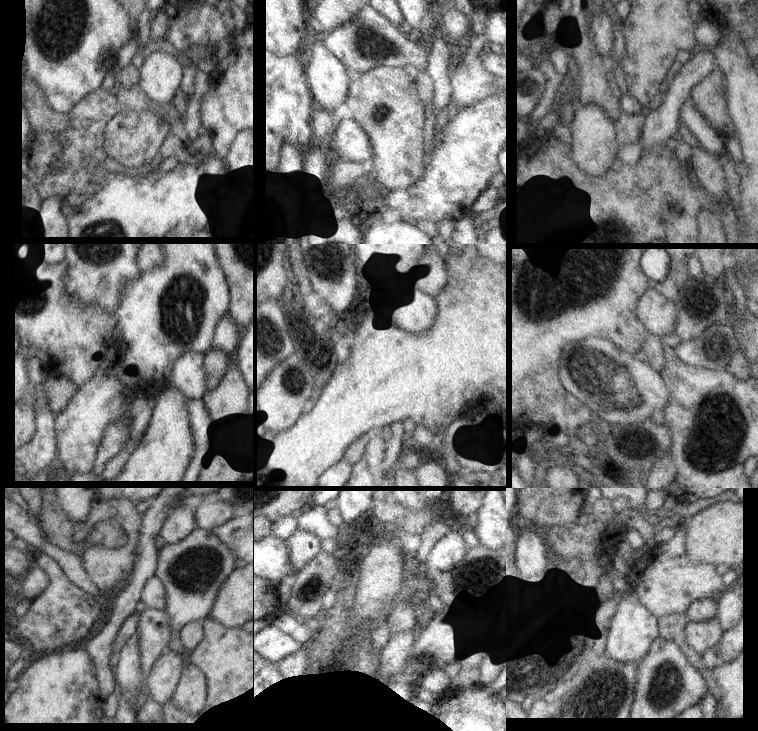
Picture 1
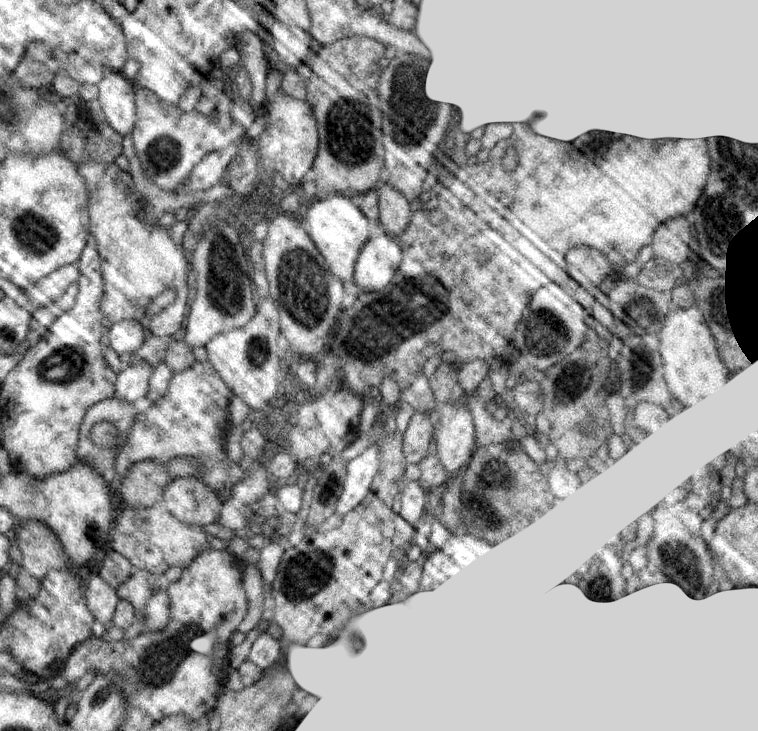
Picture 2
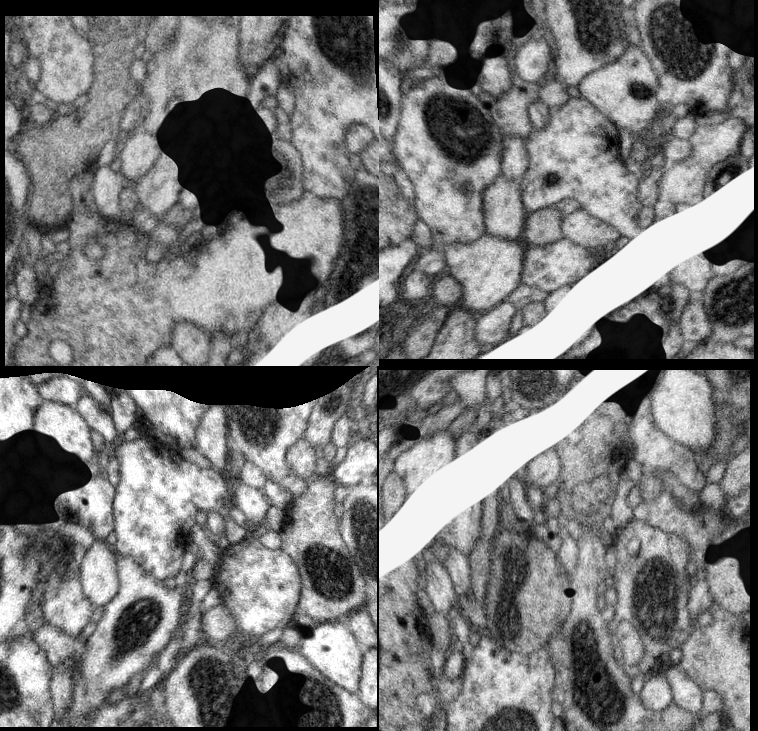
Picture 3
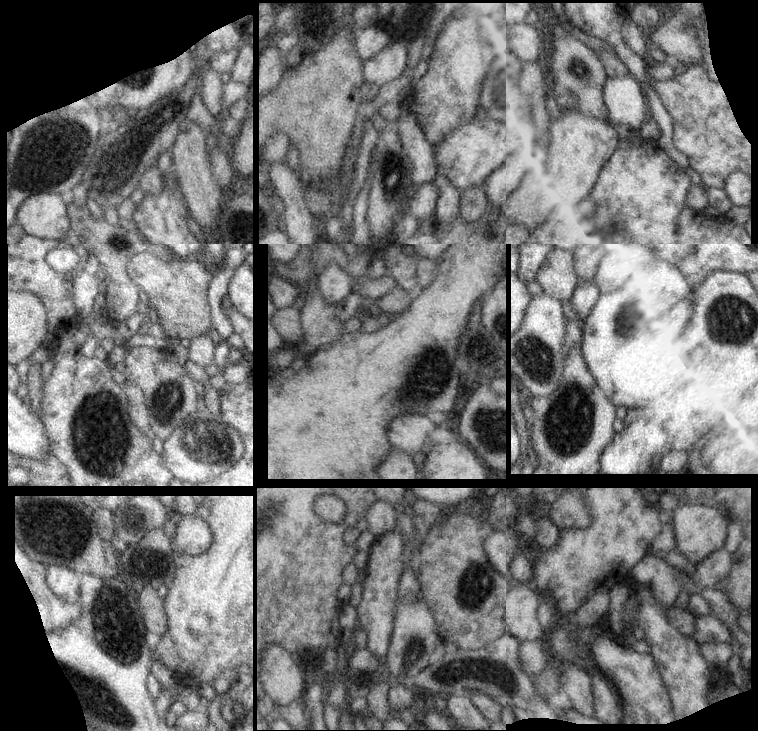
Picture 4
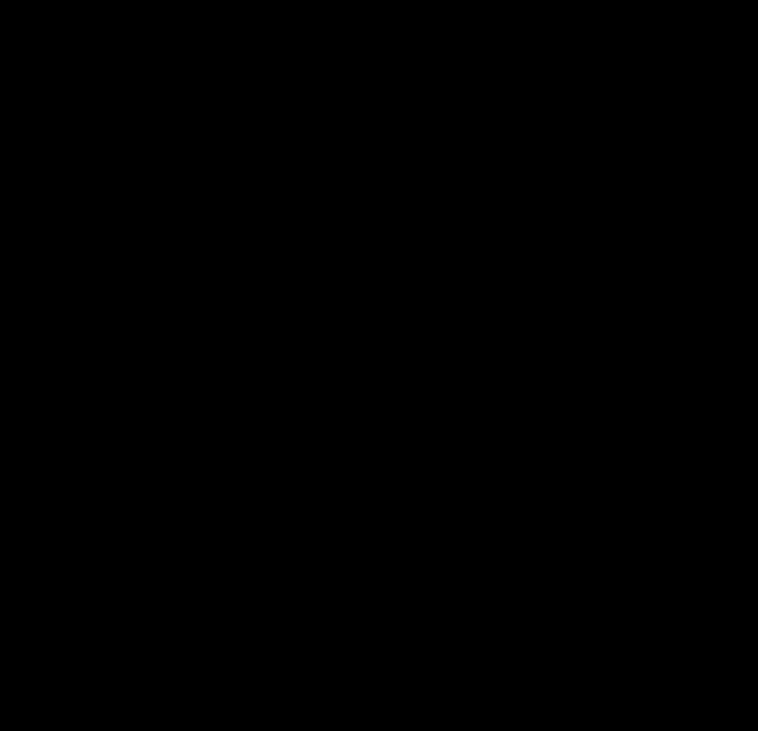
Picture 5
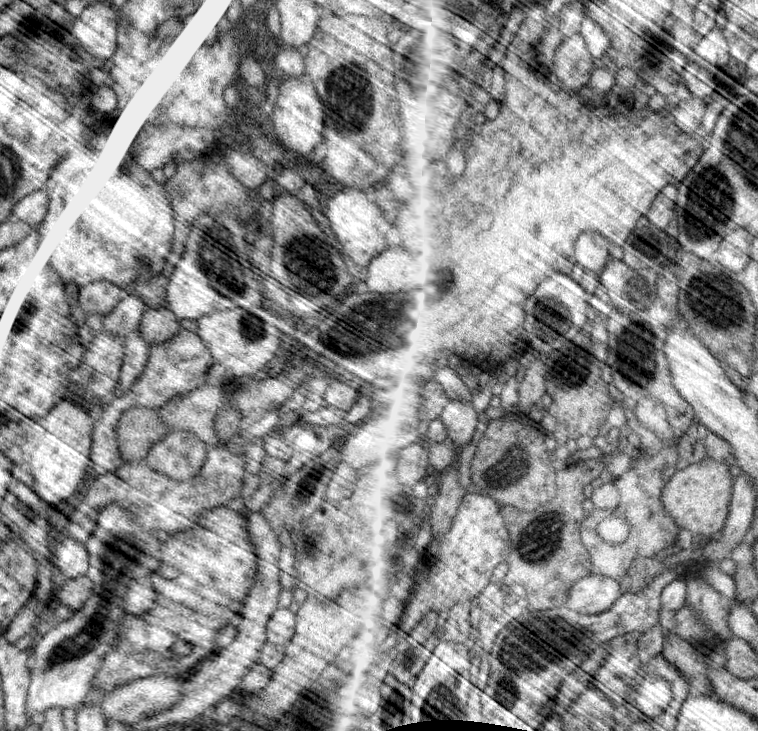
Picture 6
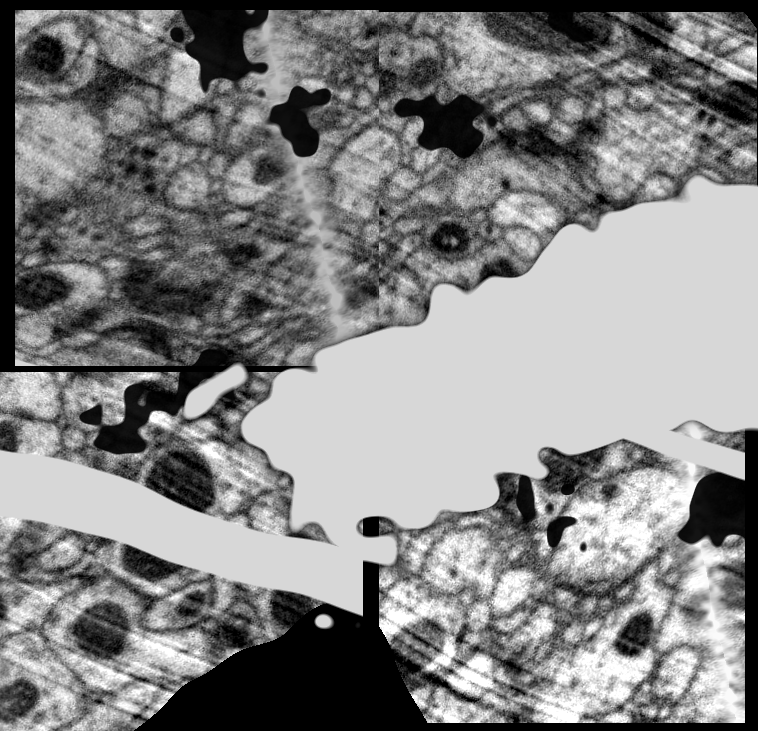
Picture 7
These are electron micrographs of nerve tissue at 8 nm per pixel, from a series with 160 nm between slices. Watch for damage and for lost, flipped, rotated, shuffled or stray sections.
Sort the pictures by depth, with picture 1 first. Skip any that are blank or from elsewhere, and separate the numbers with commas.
1, 4, 6, 2, 3, 7

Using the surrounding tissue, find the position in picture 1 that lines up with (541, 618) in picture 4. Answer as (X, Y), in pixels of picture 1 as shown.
(299, 52)

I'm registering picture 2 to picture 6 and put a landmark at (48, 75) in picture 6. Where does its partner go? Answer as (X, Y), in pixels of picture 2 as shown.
(73, 142)

